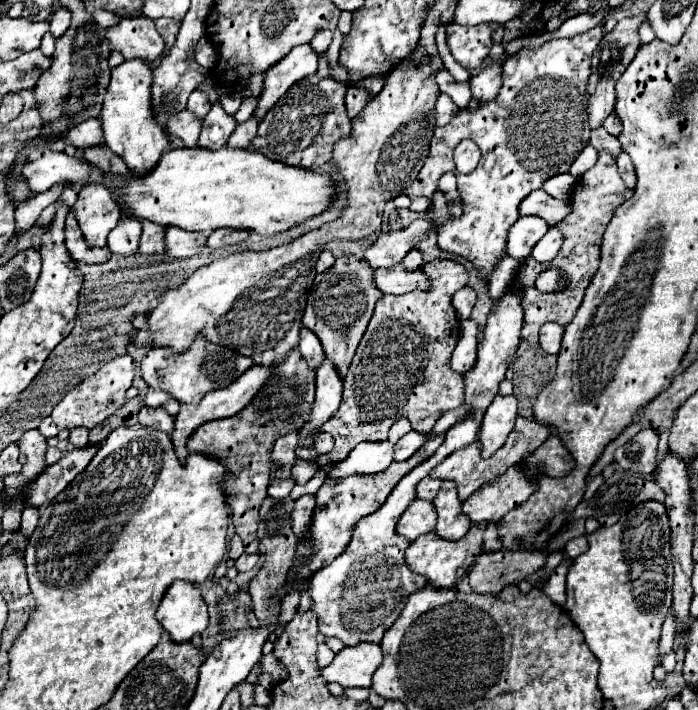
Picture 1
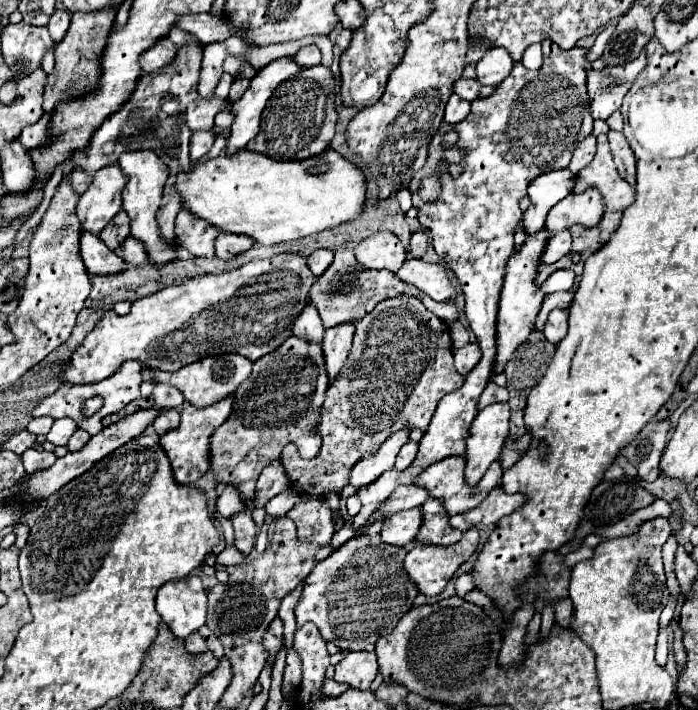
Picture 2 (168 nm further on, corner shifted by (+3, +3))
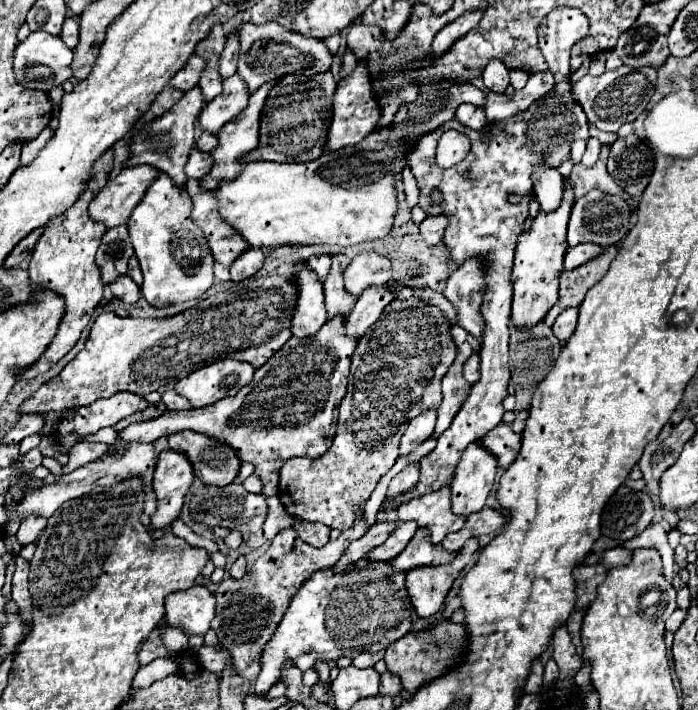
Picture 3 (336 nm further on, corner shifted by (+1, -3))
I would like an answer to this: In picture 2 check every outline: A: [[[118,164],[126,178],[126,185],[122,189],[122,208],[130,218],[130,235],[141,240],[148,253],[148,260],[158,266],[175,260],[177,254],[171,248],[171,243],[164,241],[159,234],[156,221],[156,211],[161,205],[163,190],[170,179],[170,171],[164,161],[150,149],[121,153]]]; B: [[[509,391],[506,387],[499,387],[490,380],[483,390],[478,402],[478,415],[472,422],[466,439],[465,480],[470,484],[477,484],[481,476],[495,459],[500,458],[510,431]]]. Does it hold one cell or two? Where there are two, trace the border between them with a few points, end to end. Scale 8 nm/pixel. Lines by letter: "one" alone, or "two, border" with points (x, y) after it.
A: one
B: two, border (507, 402), (493, 402), (478, 411)

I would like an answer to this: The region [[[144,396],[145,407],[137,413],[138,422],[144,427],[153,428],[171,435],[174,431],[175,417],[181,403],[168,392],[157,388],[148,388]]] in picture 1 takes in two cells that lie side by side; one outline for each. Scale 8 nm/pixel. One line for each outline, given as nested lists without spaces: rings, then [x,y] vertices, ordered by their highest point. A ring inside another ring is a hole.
[[[148,388],[145,392],[146,396],[143,399],[145,407],[161,408],[176,417],[176,414],[180,411],[181,403],[174,396],[171,396],[165,390],[157,388]]]
[[[143,407],[137,413],[138,422],[144,427],[153,428],[165,432],[165,435],[171,435],[174,431],[175,417],[161,408]]]

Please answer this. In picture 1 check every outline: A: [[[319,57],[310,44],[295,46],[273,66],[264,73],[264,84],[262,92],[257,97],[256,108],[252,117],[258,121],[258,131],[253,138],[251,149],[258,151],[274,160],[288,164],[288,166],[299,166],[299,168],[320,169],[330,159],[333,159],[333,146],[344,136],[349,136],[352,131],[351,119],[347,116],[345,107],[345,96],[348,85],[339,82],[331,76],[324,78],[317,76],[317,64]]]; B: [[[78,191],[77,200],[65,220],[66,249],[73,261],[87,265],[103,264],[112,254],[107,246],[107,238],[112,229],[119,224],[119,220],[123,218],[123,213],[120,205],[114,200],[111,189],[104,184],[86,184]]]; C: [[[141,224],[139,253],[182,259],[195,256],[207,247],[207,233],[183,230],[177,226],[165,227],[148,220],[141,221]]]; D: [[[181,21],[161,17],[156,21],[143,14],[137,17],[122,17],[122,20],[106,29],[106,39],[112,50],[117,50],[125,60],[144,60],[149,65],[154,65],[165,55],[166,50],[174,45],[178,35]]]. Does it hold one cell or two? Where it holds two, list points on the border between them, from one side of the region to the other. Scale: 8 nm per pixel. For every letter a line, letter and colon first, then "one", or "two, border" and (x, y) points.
A: two, border (316, 74), (302, 77), (296, 81), (262, 116), (260, 122)
B: two, border (72, 210), (85, 241), (92, 246), (106, 246)
C: two, border (167, 227), (164, 233), (166, 252), (164, 256)
D: two, border (155, 21), (155, 30), (163, 40), (166, 49)

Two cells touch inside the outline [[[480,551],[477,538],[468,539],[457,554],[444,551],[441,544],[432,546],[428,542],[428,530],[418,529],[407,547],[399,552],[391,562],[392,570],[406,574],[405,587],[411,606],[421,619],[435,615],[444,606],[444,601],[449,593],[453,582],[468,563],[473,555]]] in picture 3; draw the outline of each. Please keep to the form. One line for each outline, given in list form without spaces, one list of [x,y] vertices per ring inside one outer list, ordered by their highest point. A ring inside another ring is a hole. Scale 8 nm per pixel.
[[[418,529],[407,547],[391,562],[392,570],[406,574],[416,567],[436,567],[451,563],[456,554],[444,551],[441,544],[432,546],[428,542],[428,530]]]
[[[471,538],[463,544],[451,563],[436,567],[416,567],[406,573],[408,598],[419,618],[431,617],[443,608],[453,582],[479,551],[477,538]]]

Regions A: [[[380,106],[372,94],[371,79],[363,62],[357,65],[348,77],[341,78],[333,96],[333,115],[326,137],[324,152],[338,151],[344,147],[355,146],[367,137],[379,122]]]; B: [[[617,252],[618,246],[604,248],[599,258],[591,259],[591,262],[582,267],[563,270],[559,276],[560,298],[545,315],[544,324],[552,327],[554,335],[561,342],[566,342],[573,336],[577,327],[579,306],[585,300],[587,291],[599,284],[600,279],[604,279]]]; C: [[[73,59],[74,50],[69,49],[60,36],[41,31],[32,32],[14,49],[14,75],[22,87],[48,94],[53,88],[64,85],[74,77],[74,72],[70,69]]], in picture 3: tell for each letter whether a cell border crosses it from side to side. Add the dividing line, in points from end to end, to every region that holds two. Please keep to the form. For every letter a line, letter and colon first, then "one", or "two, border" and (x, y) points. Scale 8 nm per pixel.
A: one
B: two, border (578, 307), (570, 306), (565, 308), (556, 317), (552, 326)
C: one

